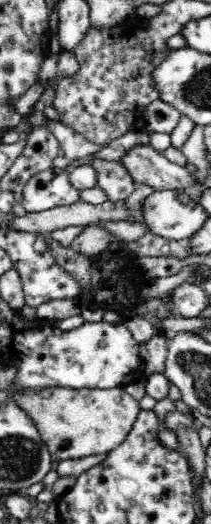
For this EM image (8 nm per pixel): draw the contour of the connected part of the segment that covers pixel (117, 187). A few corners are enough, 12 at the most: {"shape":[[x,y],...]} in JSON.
{"shape":[[99,158],[69,161],[88,165],[108,201],[128,198],[137,185],[122,163]]}

